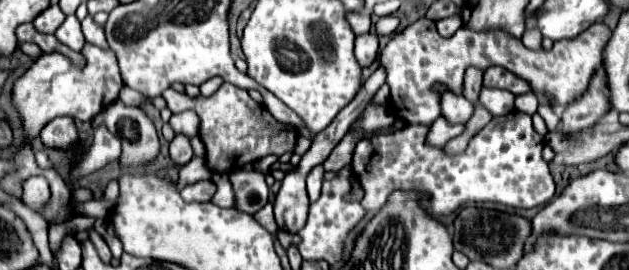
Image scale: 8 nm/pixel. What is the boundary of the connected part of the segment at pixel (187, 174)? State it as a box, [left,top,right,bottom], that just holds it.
[177,156,211,192]

